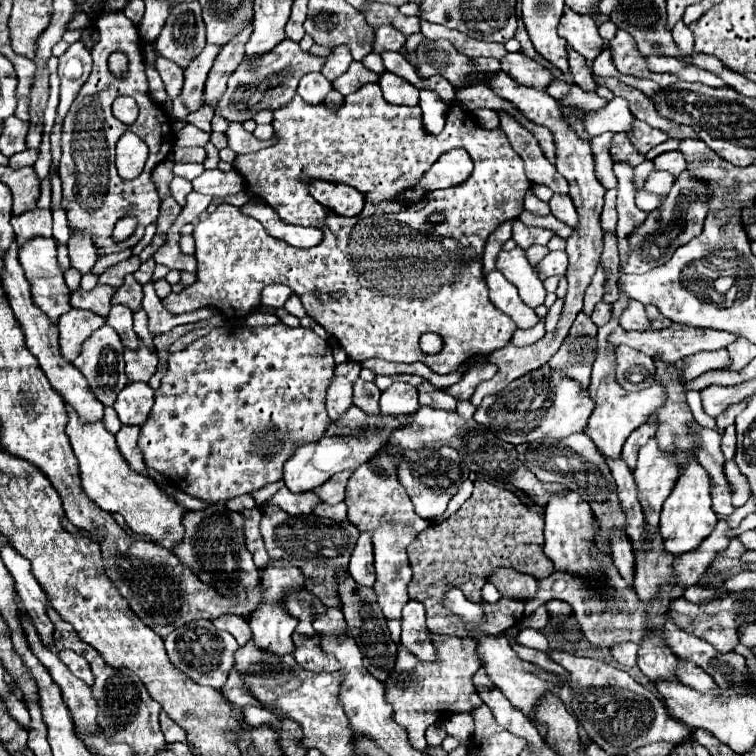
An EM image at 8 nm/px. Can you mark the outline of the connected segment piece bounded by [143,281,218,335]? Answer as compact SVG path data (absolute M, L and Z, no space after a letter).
M153 281L145 283L143 285L143 309L149 317L149 331L153 335L159 335L159 333L167 333L171 331L173 327L177 325L183 325L188 323L195 323L201 321L201 319L209 319L209 317L215 316L218 312L213 307L203 307L201 309L191 311L191 313L183 313L183 315L173 315L169 313L163 305L161 305L161 299L157 297L155 289L153 289Z

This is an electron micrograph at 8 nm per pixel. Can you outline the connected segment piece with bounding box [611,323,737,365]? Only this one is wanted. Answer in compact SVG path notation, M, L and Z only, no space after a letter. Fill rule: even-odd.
M671 323L671 327L667 329L659 329L659 331L625 331L625 329L617 329L615 335L611 337L611 343L621 345L629 345L633 349L643 351L645 355L649 355L651 359L661 359L665 365L675 365L675 361L679 361L679 357L687 357L699 351L715 351L715 349L723 349L729 343L733 343L737 337L733 333L723 333L723 331L715 331L715 329L695 329L691 325L675 325Z

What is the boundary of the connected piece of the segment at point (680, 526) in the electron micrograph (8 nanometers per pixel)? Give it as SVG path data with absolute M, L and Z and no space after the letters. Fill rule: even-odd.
M693 457L685 463L685 467L683 467L681 475L677 477L677 483L661 511L659 531L665 541L665 551L679 555L679 553L697 549L699 541L703 541L715 527L715 521L717 521L717 513L711 509L711 477L701 467L701 463Z

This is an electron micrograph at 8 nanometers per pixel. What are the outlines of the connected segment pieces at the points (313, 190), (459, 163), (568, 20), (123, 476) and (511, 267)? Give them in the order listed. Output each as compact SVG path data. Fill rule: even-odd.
M313 181L309 185L309 193L325 207L335 211L337 215L345 217L355 217L363 211L363 195L349 187L349 185L335 185L327 181Z
M465 149L447 151L445 155L441 155L437 159L433 169L429 169L423 175L421 185L403 193L403 201L419 201L419 197L423 197L423 193L427 193L431 189L443 189L443 187L451 187L451 185L455 187L465 181L465 173L467 175L471 173L469 153L465 153Z
M565 9L565 15L559 23L559 35L565 37L565 41L587 61L593 61L603 49L603 39L597 33L597 23L593 17L575 13L571 9Z
M67 405L67 413L69 413L67 437L71 441L75 457L79 461L79 479L81 479L83 493L91 501L95 501L101 509L121 513L133 531L145 533L151 539L155 539L159 545L163 545L165 549L173 551L175 543L181 541L181 537L183 537L181 517L187 509L183 509L169 495L165 495L155 485L155 481L135 473L127 465L127 461L123 459L123 455L117 449L115 435L105 429L103 421L81 423L79 413L75 413L75 409L71 409L71 405Z
M515 247L513 251L501 251L497 257L497 269L519 289L519 297L529 307L535 309L545 301L547 291L543 287L543 281L533 271L523 249Z

